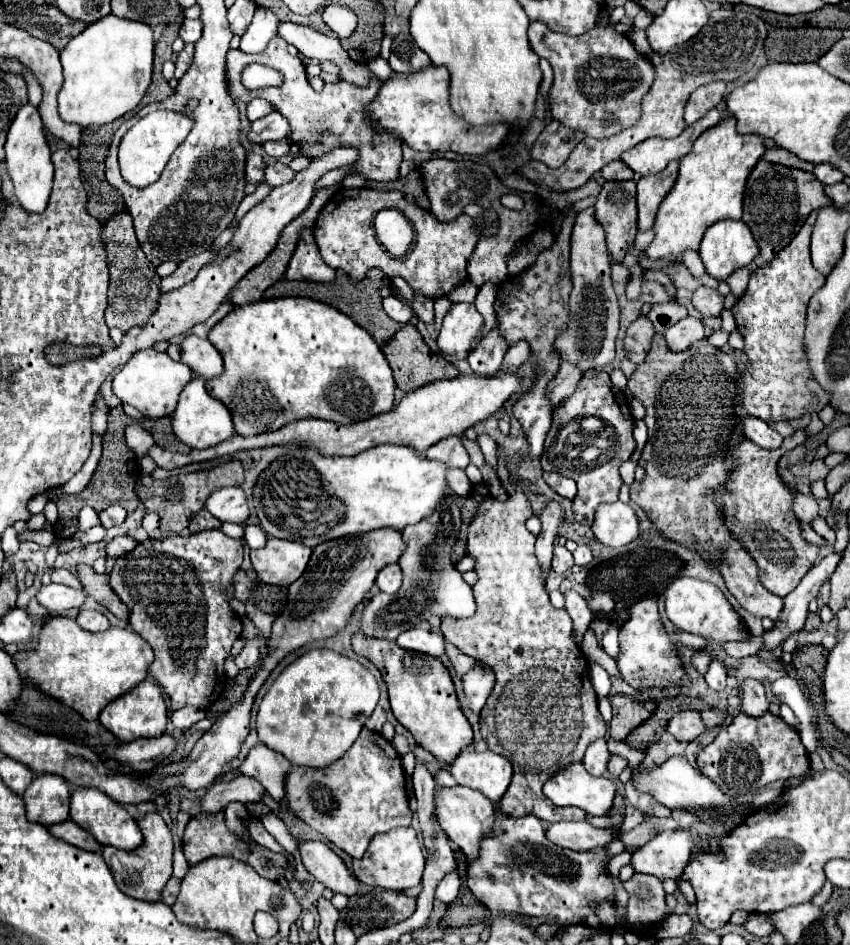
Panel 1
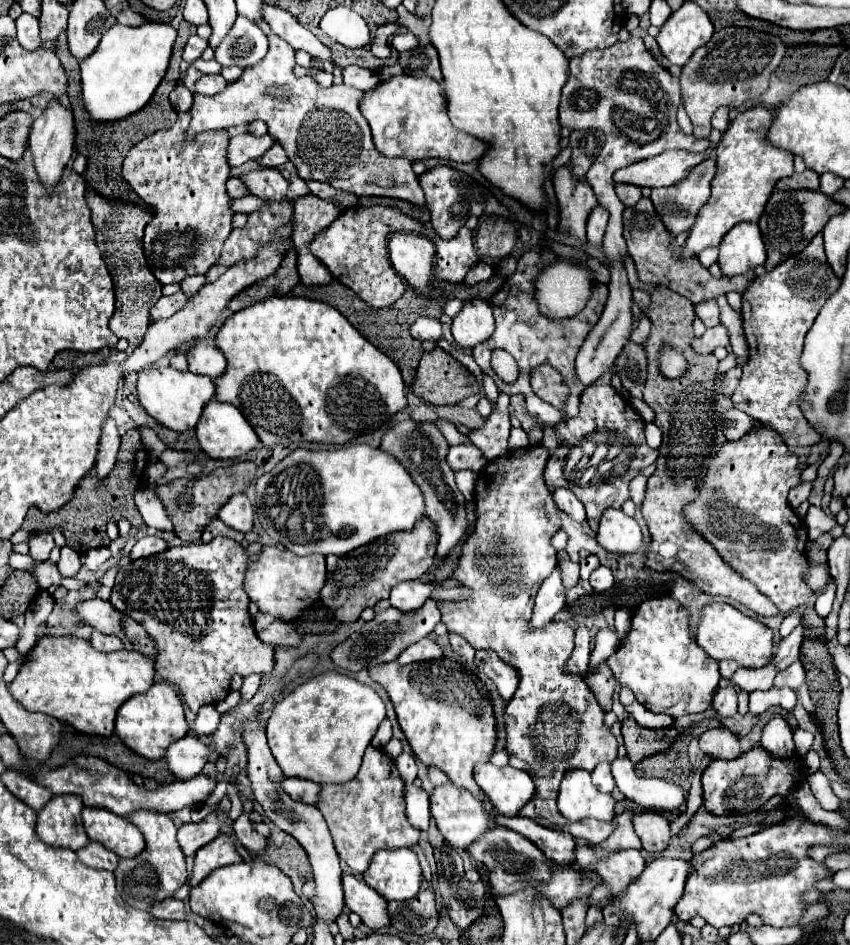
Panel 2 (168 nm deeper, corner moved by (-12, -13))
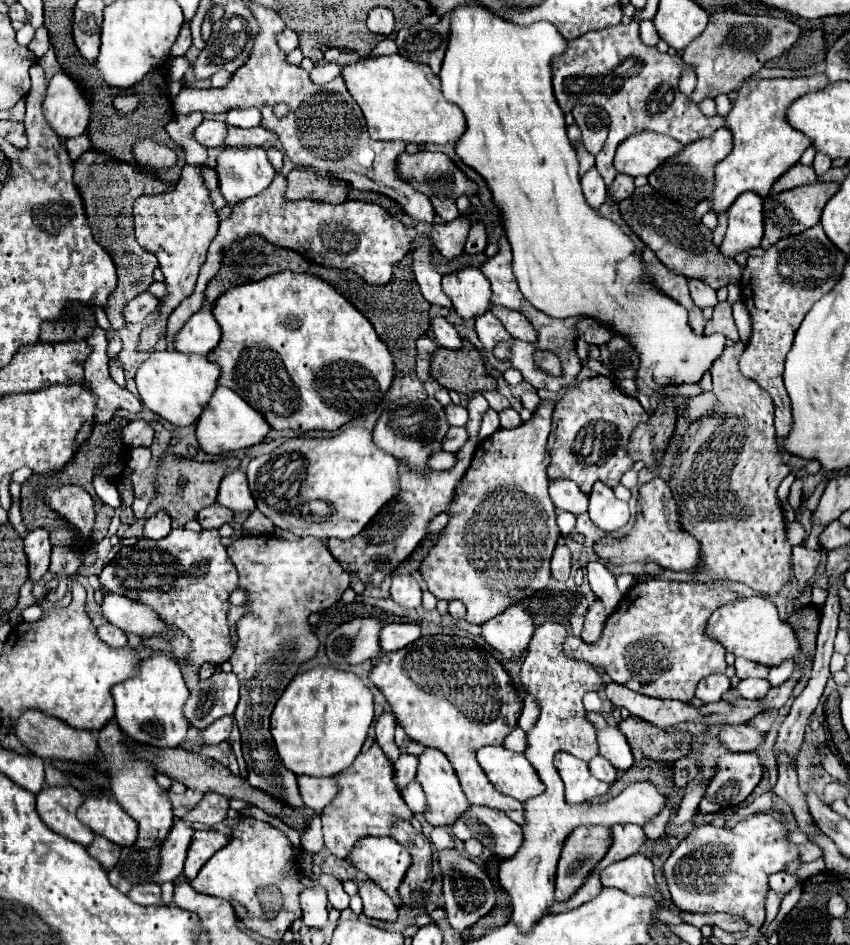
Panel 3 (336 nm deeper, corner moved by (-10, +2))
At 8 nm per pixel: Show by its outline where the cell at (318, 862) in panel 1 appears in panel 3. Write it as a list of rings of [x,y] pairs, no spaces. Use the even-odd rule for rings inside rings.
[[[360,882],[360,898],[364,900],[364,914],[368,918],[384,920],[384,922],[396,922],[398,910],[392,902],[392,898],[382,892],[374,882]]]

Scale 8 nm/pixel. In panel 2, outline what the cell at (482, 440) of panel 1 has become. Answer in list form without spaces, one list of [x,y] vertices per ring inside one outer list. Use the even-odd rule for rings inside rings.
[[[500,393],[496,401],[496,409],[486,419],[482,429],[472,431],[470,441],[484,453],[488,461],[496,461],[508,453],[508,435],[510,435],[510,415],[508,407],[510,395]]]

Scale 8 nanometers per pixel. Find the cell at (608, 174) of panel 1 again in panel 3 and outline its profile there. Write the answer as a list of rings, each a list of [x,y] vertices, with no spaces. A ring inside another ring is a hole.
[[[616,174],[614,182],[608,186],[608,196],[612,198],[614,204],[618,204],[620,200],[624,200],[632,192],[634,192],[634,178],[626,176],[626,174]]]

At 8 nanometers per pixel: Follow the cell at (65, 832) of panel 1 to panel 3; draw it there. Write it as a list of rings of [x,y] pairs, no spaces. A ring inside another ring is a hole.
[[[96,836],[94,842],[90,844],[90,848],[86,848],[86,850],[88,850],[88,854],[90,854],[92,858],[96,858],[96,860],[102,864],[104,870],[110,870],[110,868],[114,868],[114,864],[118,864],[120,848],[114,846],[114,844],[112,844],[110,840],[106,840],[106,838]]]

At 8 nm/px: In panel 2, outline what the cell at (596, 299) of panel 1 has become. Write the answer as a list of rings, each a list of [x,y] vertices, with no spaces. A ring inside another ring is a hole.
[[[596,207],[596,211],[592,211],[592,215],[588,217],[588,243],[592,247],[602,245],[604,233],[606,233],[606,225],[608,225],[608,211],[604,211],[604,207]]]

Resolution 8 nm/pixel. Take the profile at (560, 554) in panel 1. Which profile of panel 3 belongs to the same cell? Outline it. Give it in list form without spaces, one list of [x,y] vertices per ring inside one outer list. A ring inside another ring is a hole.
[[[556,546],[554,556],[552,556],[552,576],[556,580],[560,580],[560,582],[568,580],[568,576],[570,576],[570,564],[572,564],[572,560],[570,560],[568,546]]]

